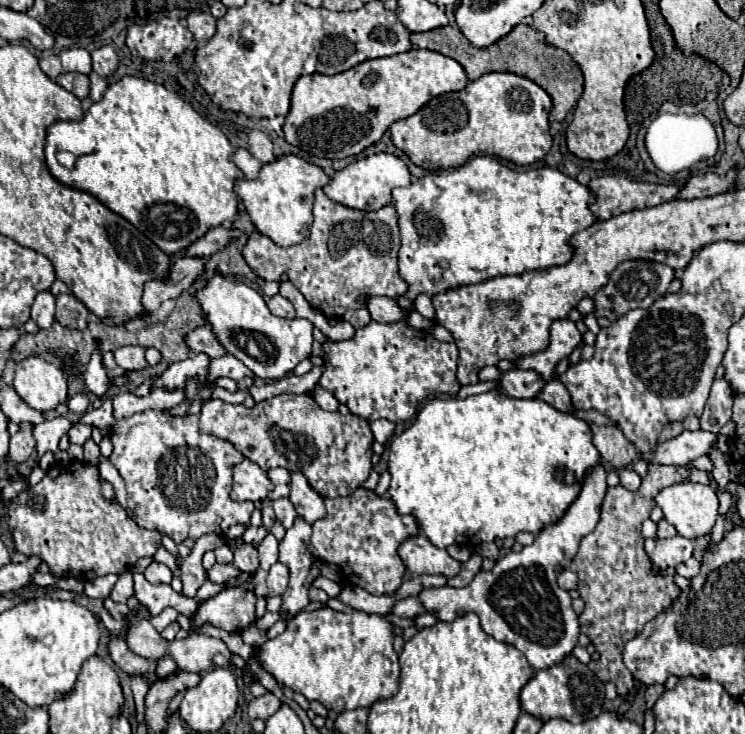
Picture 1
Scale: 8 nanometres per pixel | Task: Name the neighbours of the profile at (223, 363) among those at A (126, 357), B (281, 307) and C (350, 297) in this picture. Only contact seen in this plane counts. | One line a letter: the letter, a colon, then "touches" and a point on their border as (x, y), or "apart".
A: apart
B: apart
C: apart

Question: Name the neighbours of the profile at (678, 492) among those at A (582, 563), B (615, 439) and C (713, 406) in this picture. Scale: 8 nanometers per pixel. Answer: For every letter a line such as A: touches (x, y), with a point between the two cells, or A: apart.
A: touches (667, 486)
B: apart
C: apart

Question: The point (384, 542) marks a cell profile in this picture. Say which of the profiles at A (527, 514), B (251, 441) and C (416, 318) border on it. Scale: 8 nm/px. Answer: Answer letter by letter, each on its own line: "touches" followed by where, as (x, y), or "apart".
A: touches (404, 514)
B: touches (343, 495)
C: apart

